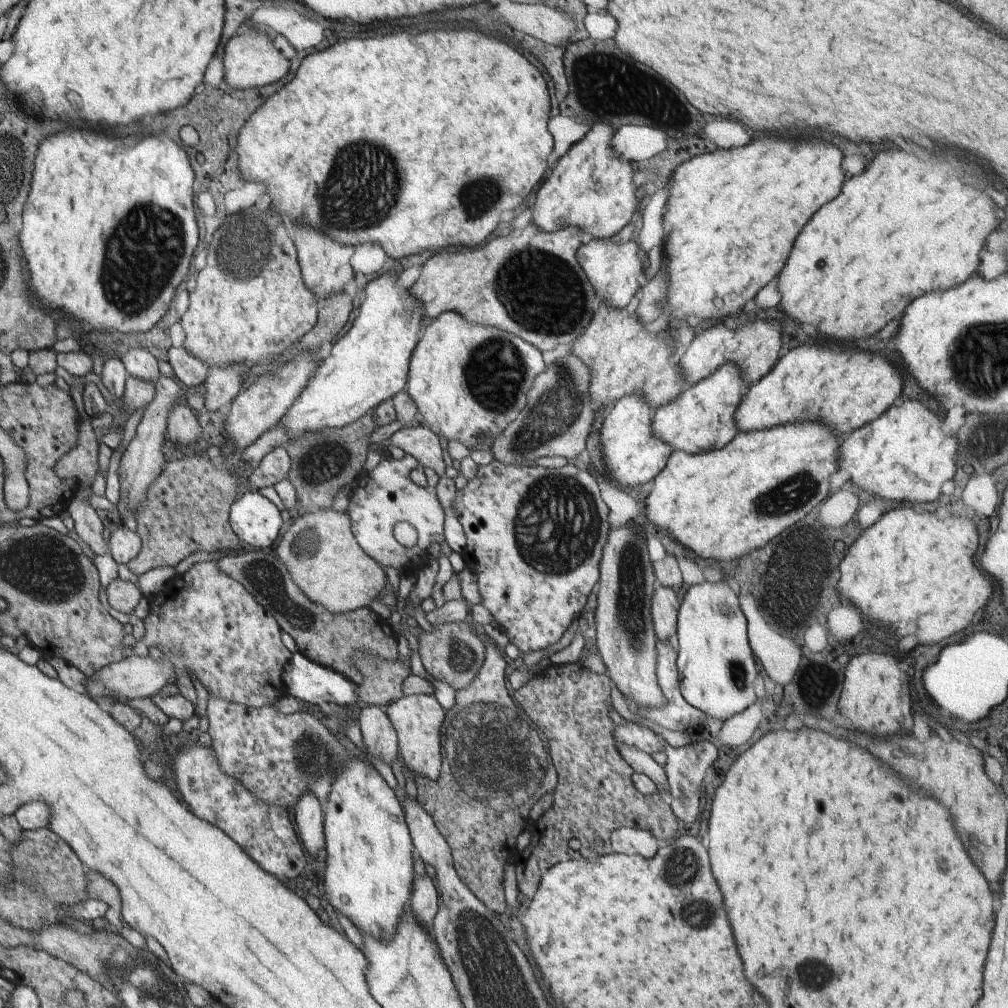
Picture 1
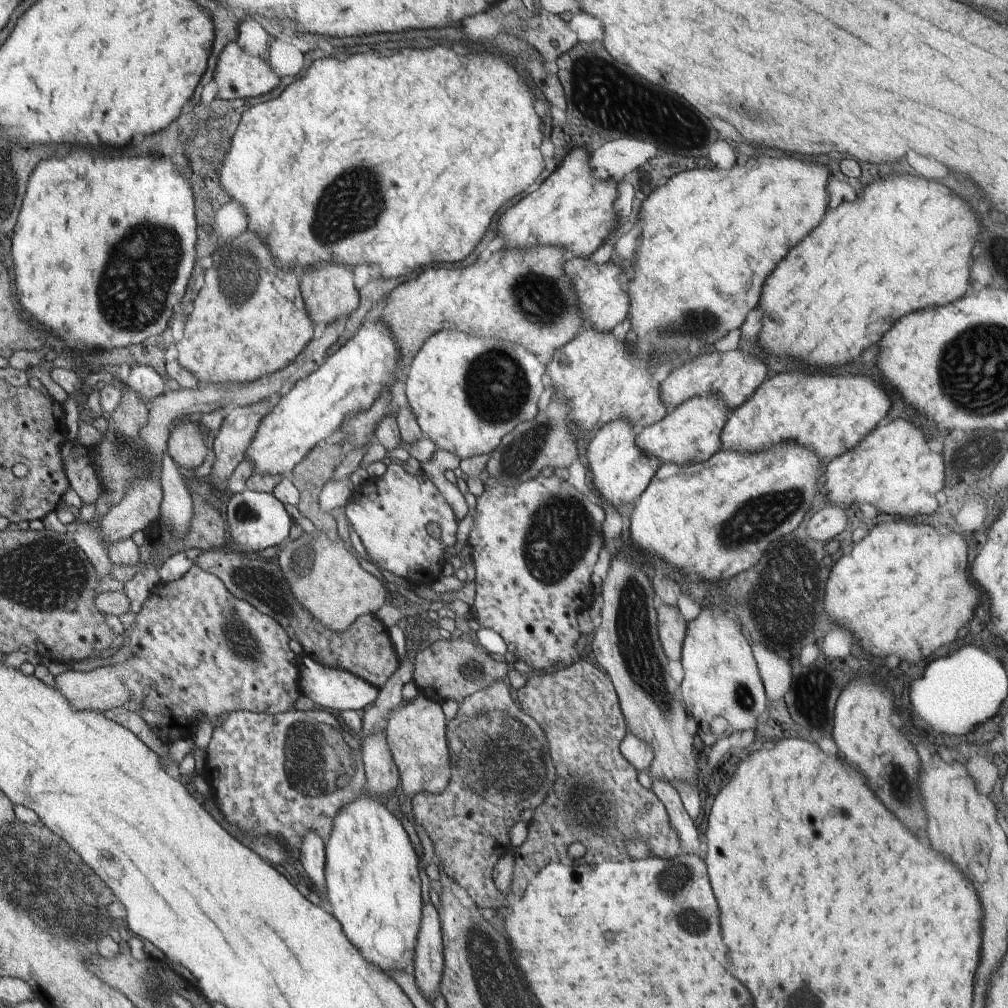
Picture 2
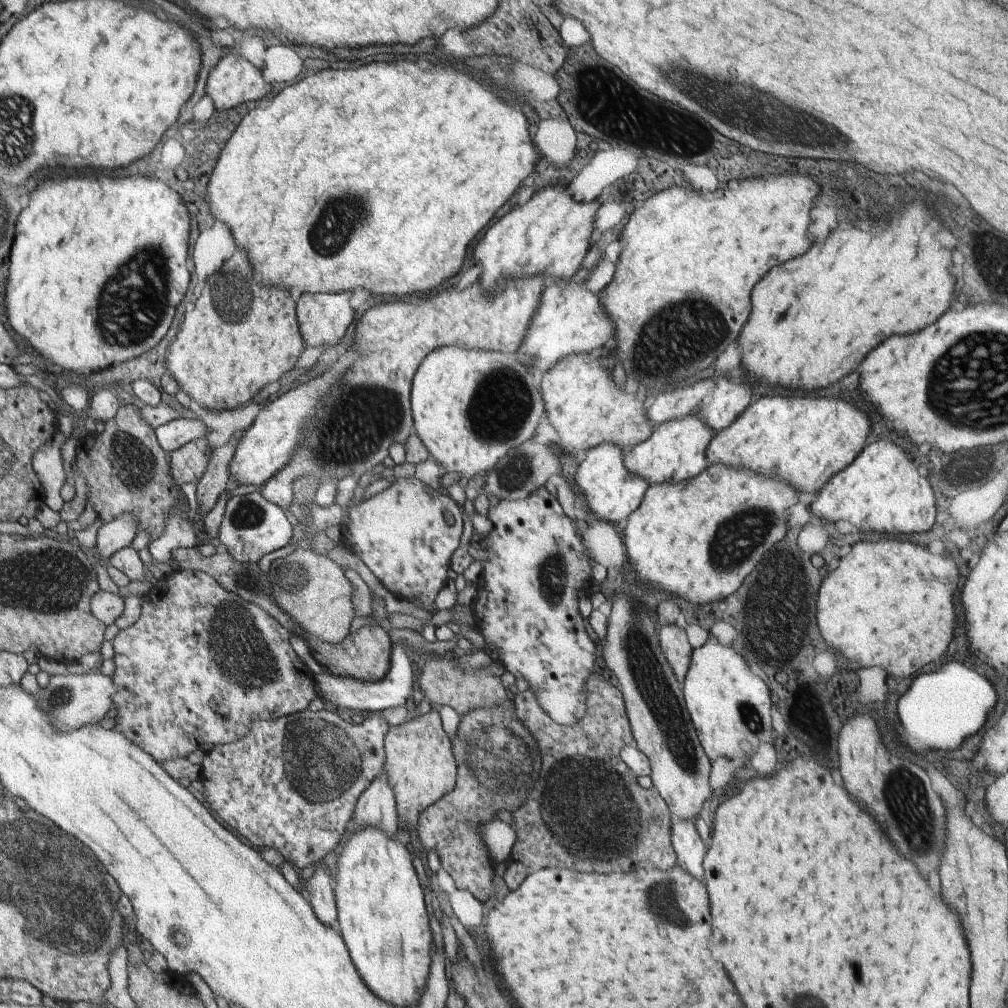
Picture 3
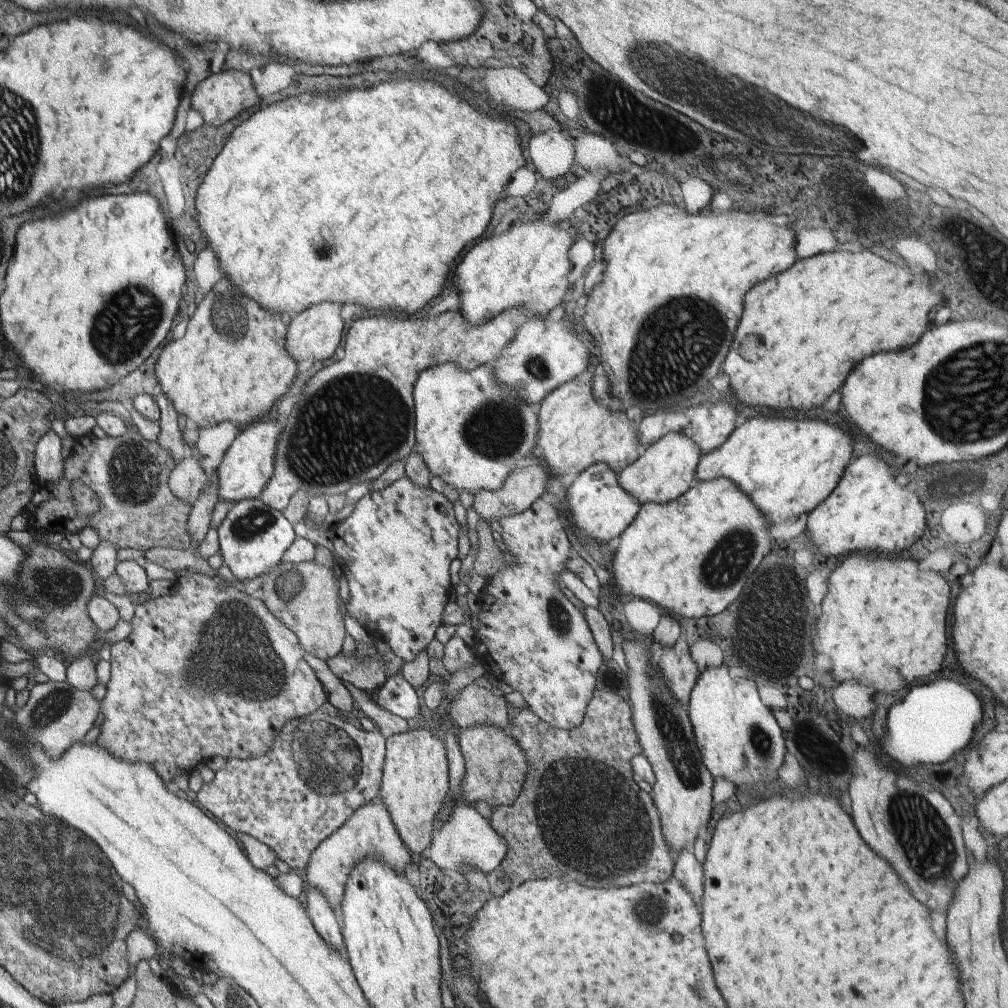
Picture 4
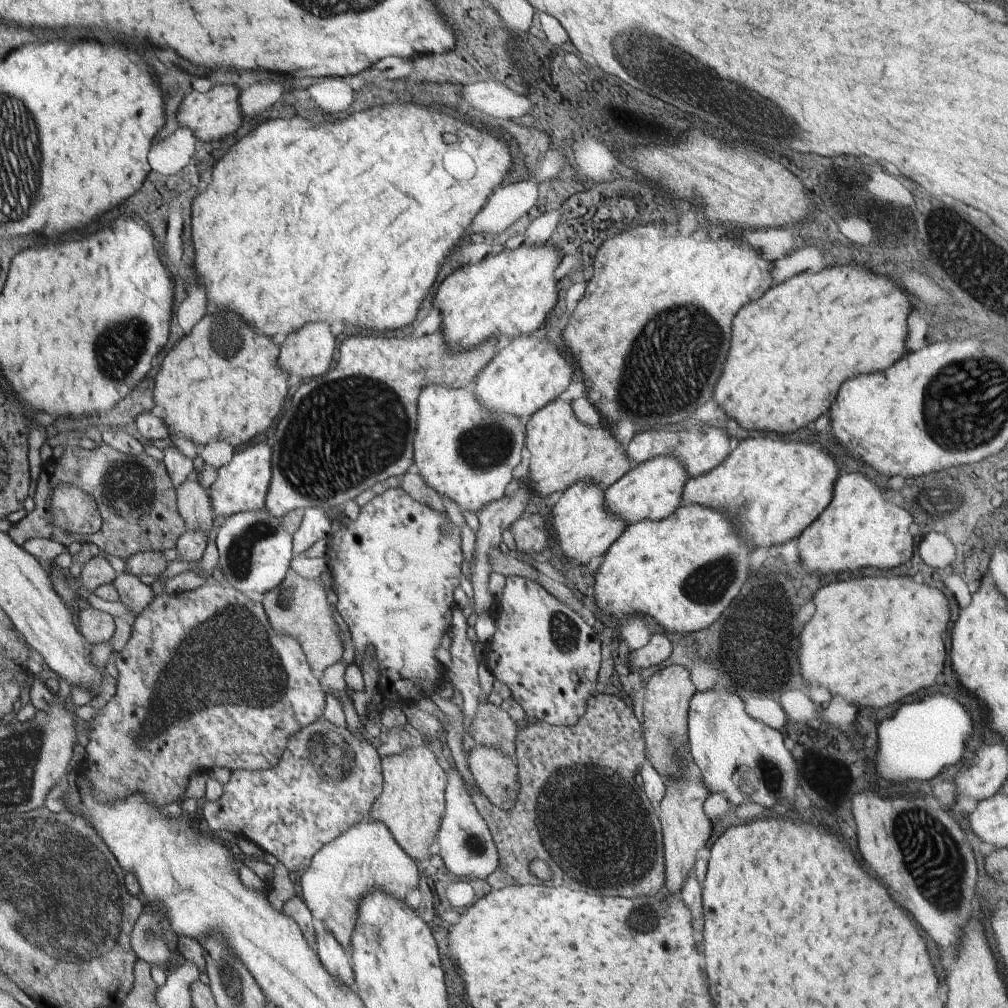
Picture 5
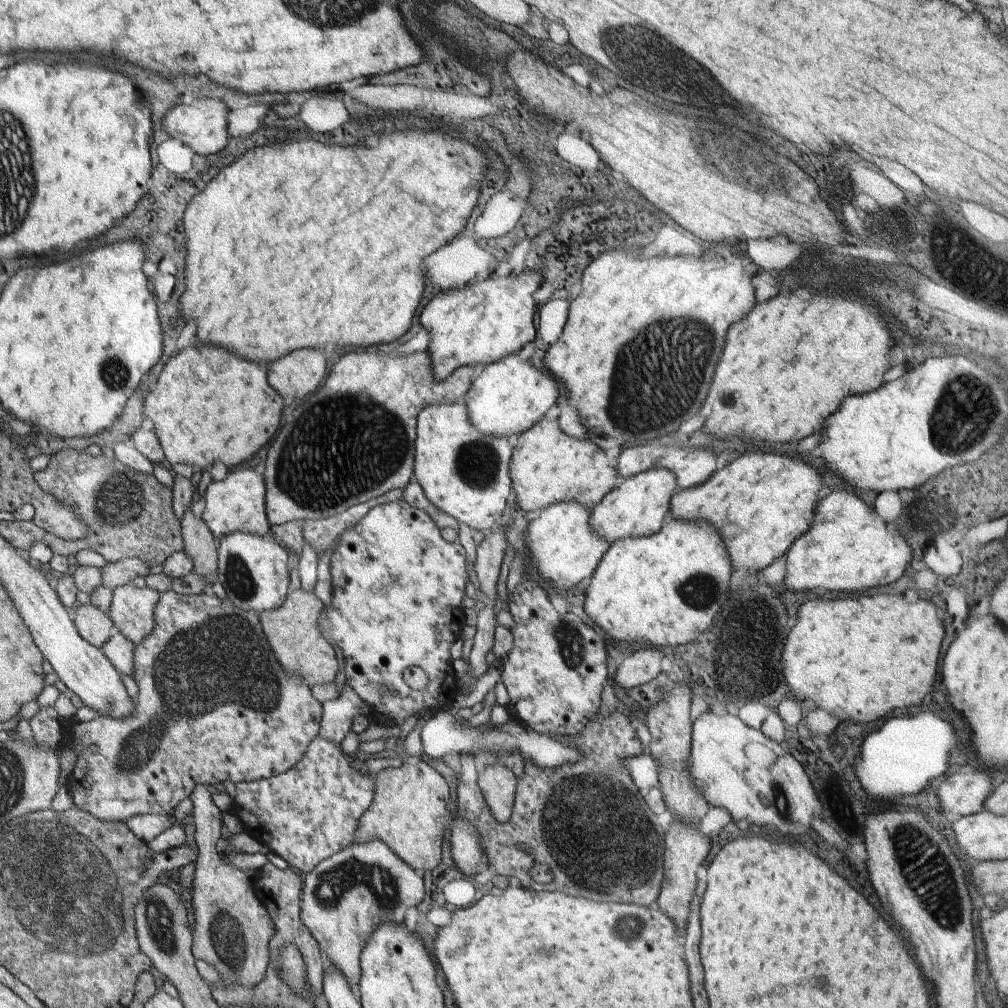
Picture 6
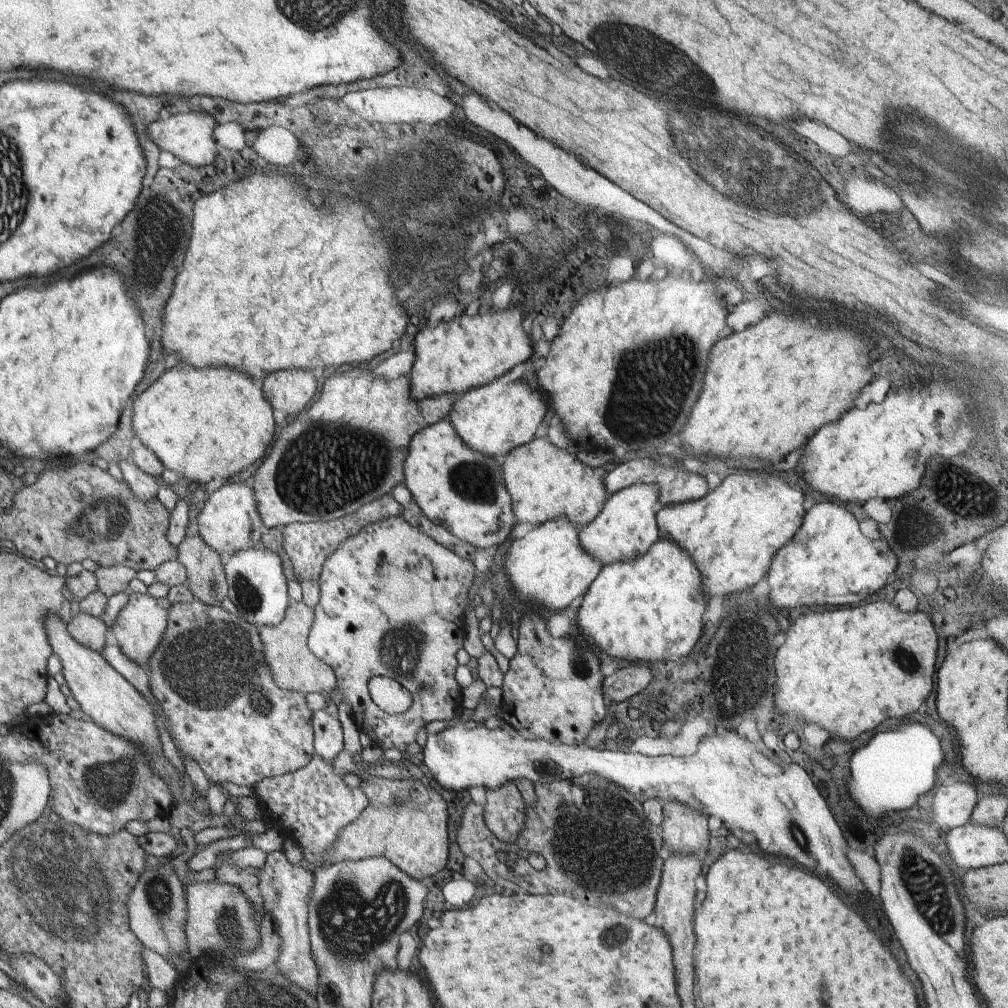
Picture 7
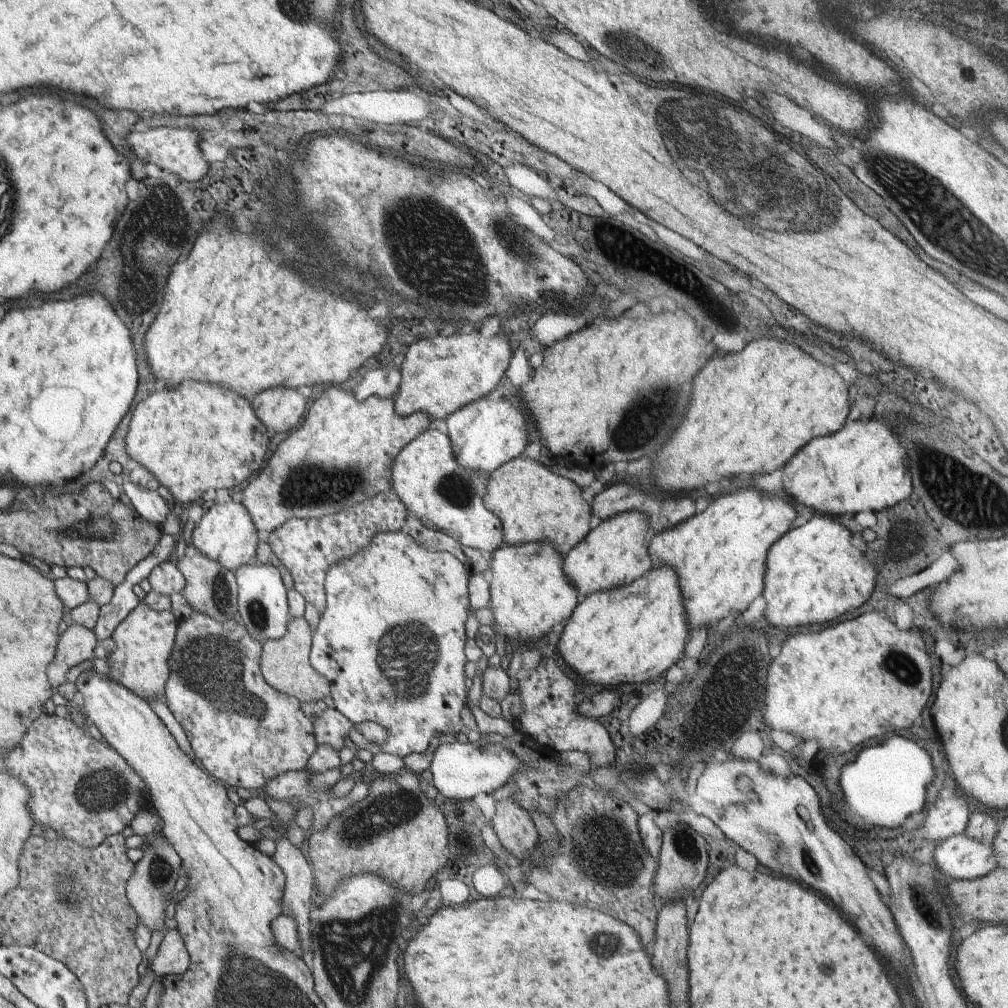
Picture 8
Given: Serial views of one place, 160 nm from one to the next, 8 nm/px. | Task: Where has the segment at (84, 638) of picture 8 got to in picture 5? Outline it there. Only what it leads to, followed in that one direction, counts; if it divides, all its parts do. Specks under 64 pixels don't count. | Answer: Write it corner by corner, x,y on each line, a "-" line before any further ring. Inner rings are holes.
93,607
78,611
77,619
82,634
92,645
108,643
117,630
116,619

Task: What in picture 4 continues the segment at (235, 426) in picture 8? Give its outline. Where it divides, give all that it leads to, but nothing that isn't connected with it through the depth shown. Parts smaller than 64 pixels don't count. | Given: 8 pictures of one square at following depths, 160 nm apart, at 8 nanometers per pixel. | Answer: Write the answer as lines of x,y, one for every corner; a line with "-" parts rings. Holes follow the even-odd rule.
222,280
222,288
214,294
210,292
196,308
194,316
188,321
184,338
173,340
162,348
155,364
162,394
167,396
178,414
193,420
200,429
230,421
242,430
262,420
298,377
297,360
285,347
288,321
285,316
262,310
231,280

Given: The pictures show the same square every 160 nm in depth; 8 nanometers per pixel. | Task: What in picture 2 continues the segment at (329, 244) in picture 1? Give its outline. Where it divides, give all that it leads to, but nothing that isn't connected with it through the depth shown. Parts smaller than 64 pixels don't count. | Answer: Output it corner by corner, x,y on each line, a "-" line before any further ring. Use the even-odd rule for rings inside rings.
319,263
316,267
304,273
300,288
306,312
315,328
318,328
318,325
329,325
348,318
360,304
359,292
355,287
353,268
349,265

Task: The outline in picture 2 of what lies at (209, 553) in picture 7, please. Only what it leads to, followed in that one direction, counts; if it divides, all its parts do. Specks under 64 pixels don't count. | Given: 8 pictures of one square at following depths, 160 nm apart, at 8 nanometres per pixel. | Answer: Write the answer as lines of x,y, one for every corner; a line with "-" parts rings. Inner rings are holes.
185,418
182,425
169,434
166,450
178,466
194,471
212,456
200,432
197,424

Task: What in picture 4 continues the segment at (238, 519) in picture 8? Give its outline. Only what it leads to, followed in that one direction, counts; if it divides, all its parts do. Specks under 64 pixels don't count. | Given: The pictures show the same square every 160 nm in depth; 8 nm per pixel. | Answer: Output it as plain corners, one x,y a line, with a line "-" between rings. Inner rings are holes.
272,419
268,422
258,420
241,430
236,440
226,451
217,469
219,478
218,502
224,501
234,504
244,499
260,498
276,466
277,440
282,432
280,426
282,426
282,422
278,422
278,420

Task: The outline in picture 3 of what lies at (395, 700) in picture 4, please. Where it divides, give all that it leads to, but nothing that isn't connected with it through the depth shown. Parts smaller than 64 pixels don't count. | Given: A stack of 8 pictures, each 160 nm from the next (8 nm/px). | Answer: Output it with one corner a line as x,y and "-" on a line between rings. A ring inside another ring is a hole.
392,644
391,647
391,668
382,680
377,681
361,681
354,677
342,677
333,675
328,671
314,676
317,694
320,698
336,704
337,708
348,708
352,710
360,710
360,712
380,712
386,708
396,708
396,706
404,706
408,702
408,696
412,693
412,681
415,678
412,665
406,656
406,648
404,650

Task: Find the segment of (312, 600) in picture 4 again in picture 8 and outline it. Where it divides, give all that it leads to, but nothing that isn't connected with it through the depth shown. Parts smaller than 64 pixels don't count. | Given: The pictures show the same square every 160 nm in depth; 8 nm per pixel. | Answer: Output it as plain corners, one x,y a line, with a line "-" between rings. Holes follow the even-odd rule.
303,617
290,618
287,633
281,639
266,641
259,662
264,680
278,692
297,698
301,704
316,703
331,694
329,680
318,674
310,664
309,656
313,632

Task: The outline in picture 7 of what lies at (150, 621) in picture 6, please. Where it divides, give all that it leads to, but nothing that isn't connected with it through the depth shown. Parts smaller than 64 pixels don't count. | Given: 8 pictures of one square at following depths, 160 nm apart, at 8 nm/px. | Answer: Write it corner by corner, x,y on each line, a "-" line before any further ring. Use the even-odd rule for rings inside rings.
133,593
129,596
127,606
121,610
121,613
116,617
112,630
118,640
118,646
121,651
137,665
148,669
149,660
161,646
165,632
169,626
169,610
170,602
168,599
152,598
149,593
138,594

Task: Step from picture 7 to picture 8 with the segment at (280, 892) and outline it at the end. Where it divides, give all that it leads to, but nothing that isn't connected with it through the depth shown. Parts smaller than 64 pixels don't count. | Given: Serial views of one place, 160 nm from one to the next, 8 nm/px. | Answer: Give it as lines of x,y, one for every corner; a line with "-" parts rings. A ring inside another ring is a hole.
288,836
280,837
271,857
278,863
286,877
282,899
283,913
296,919
301,948
305,949
307,946
312,946
309,920
310,911
314,908
313,872
304,854
290,843

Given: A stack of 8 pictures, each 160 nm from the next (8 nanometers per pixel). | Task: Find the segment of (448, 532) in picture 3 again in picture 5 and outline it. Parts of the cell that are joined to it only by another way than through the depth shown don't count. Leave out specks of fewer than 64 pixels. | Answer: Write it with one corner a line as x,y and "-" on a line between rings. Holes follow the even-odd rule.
398,487
397,489
388,489
385,490
384,492
380,492
380,494
376,494
376,496
372,497
369,499
369,501
365,504
362,505
359,508
359,512
358,512
358,518
356,518
356,520
352,520
352,519
342,519
342,524
341,524
341,528
340,528
340,534
342,534
342,544
338,544
338,546
336,546
336,548
341,548
341,550
338,550
338,552
333,551
333,549
331,547
329,547
329,550
327,552
326,555
326,561
327,561
327,566
329,568
329,572
331,574
331,576
334,579
335,582
335,586
336,586
336,596
338,597
338,601
336,602
336,610
338,611
338,614
340,614
340,616
342,616
342,618
344,619
344,622
346,622
346,626
348,626
348,630
350,631
350,638
352,638
352,642
354,644
354,650
355,650
355,659
354,659
354,664
356,664
356,660
358,659
362,659
366,654
367,654
367,650
370,650
370,648
373,648
373,658
375,659
375,661
377,662
377,665
379,666
379,670
398,670
398,672
400,672
400,680
406,680
406,682
414,682
414,680
418,680
418,678
420,678
420,681
423,681
424,683
431,683
432,686
434,686
434,688
436,688
436,686
440,685
440,682
442,682
442,680
444,679
444,674
443,672
443,666
440,663
440,661
438,661
438,658
436,657
436,650
438,650
438,647
440,647
440,642
442,642
442,638
444,638
444,634
446,634
446,632
448,630
450,630
451,628
451,620
453,617
453,612
454,609
457,606
456,601
454,601
454,590
456,590
456,588
458,588
458,586
460,586
460,565
462,564
463,558
462,558
462,551
460,549
460,543
461,543
461,538
460,538
460,528
458,528
457,526
454,525
454,523
452,523
449,519
449,517
446,514
446,511
444,512
444,514
436,512
434,510
434,505
432,506
428,506
425,505
424,503
418,502
417,500
414,500
404,489
402,489
401,487
-
447,525
450,528
449,534
442,534
442,526

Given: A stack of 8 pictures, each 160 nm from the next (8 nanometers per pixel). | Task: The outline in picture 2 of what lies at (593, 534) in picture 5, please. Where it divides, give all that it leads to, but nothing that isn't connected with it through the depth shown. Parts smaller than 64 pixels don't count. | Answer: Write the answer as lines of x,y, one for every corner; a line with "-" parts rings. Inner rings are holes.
620,419
600,427
587,445
588,473
592,473
597,494
615,507
638,500
660,467
659,461
638,448
635,436
632,425

